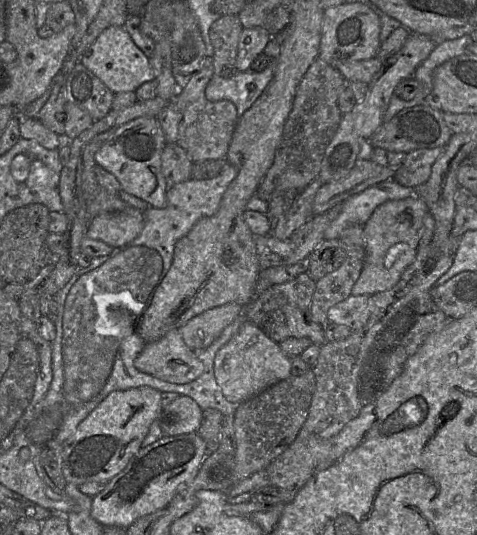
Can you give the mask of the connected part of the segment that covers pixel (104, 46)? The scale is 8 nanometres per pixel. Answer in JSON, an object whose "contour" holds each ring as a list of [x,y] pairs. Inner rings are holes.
{"contour":[[[123,26],[105,29],[83,53],[80,63],[99,78],[114,94],[135,91],[139,86],[155,78],[149,58],[134,44]]]}

